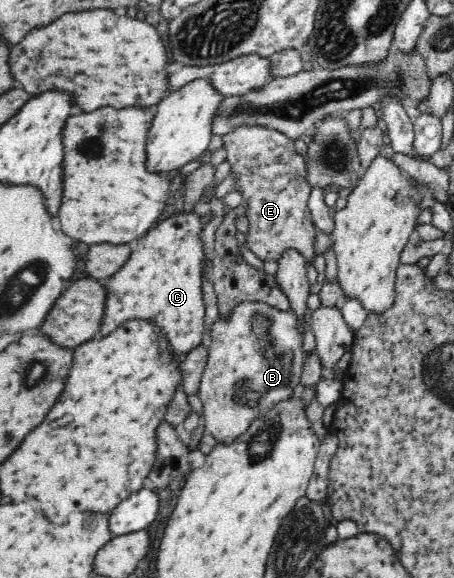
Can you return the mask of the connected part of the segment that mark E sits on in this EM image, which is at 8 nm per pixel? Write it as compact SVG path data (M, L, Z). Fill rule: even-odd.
M259 126L242 127L223 135L221 140L226 152L225 161L231 166L234 191L241 194L241 206L246 210L248 229L244 234L244 246L263 264L270 260L277 263L286 250L299 251L311 263L315 257L313 242L316 230L308 207L312 186L308 182L273 180L279 178L279 174L287 174L287 178L299 178L303 172L303 176L307 176L304 157L297 154L295 143L281 132Z

